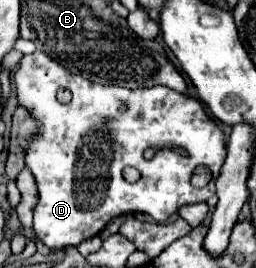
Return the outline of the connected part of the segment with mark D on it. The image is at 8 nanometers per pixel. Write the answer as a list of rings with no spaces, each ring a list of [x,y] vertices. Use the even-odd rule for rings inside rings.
[[[34,51],[24,55],[16,73],[16,99],[18,105],[28,109],[30,115],[40,123],[40,129],[34,133],[26,149],[26,167],[36,177],[38,185],[38,205],[34,209],[34,231],[36,237],[50,249],[54,247],[76,247],[82,241],[100,235],[104,227],[124,213],[148,213],[154,221],[166,221],[180,205],[206,201],[214,195],[214,183],[224,163],[224,133],[220,127],[206,115],[198,99],[186,97],[184,93],[172,91],[164,85],[150,89],[126,89],[116,85],[98,85],[84,77],[68,73],[60,63],[48,57],[44,51]],[[64,87],[72,91],[72,101],[62,105],[56,99],[56,91]],[[126,103],[126,111],[120,111],[120,105]],[[174,147],[180,147],[184,153],[176,153]],[[146,149],[158,149],[150,161],[144,159]],[[130,165],[140,171],[136,183],[128,183],[122,177],[122,169]],[[196,167],[208,167],[212,171],[212,183],[204,189],[194,189],[190,177]]]

